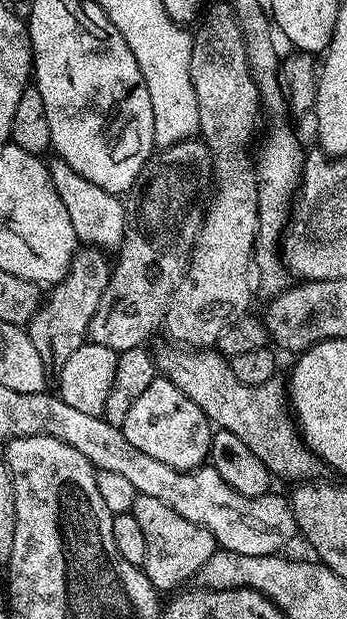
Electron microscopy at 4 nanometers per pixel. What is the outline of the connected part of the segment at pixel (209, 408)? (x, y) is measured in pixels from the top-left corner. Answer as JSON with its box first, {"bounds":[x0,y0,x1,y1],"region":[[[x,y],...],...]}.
{"bounds":[154,345,326,481],"region":[[[167,345],[154,358],[159,374],[169,379],[219,430],[242,437],[242,442],[257,455],[258,461],[277,480],[316,481],[326,468],[316,454],[304,444],[304,436],[297,427],[290,410],[288,388],[283,378],[262,381],[262,385],[242,385],[234,377],[231,362],[215,349],[185,349],[180,345]]]}

